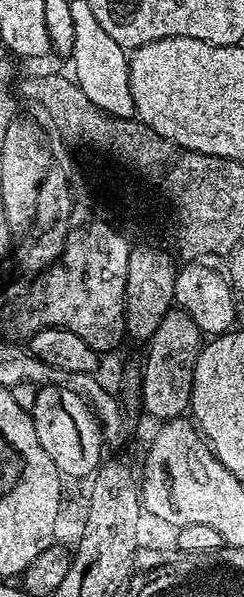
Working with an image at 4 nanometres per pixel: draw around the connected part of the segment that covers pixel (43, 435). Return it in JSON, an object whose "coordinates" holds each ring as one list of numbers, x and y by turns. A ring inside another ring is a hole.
{"coordinates":[[57,385,39,386,33,412,36,437,44,445,44,453,52,457,52,465,67,480,93,476,103,462,104,436,90,404,66,387]]}

